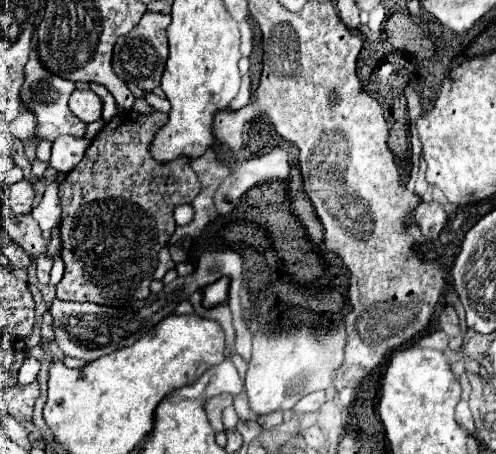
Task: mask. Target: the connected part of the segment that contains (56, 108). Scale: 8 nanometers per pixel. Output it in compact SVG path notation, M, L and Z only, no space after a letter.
M33 42L33 50L31 50L29 62L25 66L25 82L21 86L21 92L23 92L21 102L25 108L31 108L31 114L35 114L35 118L37 118L37 126L35 126L37 138L49 140L49 142L55 142L59 136L83 138L85 124L81 120L77 120L67 106L67 100L73 90L75 90L75 82L63 80L63 78L55 76L53 72L47 72L47 68L43 68L43 62L39 60L37 44Z

